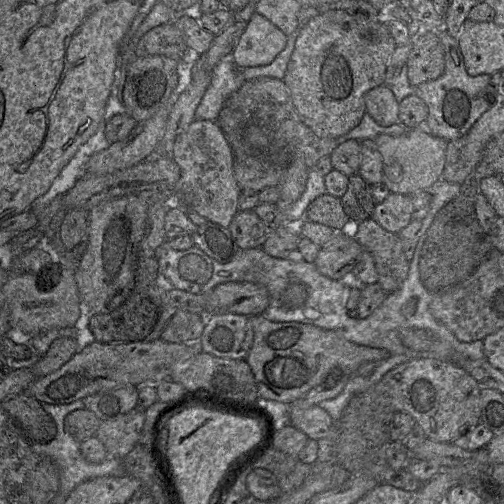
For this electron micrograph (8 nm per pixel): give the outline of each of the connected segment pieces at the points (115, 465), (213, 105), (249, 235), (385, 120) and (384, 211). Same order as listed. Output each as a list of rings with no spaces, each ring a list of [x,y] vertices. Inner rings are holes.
[[[83,399],[76,400],[69,404],[49,404],[41,403],[43,409],[48,413],[56,425],[56,436],[49,443],[31,443],[33,452],[50,458],[56,465],[59,471],[60,486],[63,490],[63,502],[67,499],[70,492],[80,483],[97,477],[113,476],[119,477],[125,475],[123,459],[108,457],[100,463],[90,463],[82,455],[79,447],[79,442],[74,440],[69,433],[66,432],[64,422],[66,416],[75,411],[85,408]]]
[[[298,30],[293,32],[290,36],[287,36],[285,48],[270,64],[266,66],[240,67],[235,63],[231,54],[226,55],[212,71],[209,85],[195,110],[195,120],[217,121],[226,99],[249,80],[263,77],[283,80],[288,62],[295,47],[297,35]]]
[[[238,211],[233,217],[229,232],[240,249],[261,248],[266,239],[266,228],[251,211]]]
[[[385,84],[369,90],[364,97],[365,112],[382,127],[396,124],[399,120],[399,102]]]
[[[390,193],[375,205],[372,219],[386,231],[398,235],[412,220],[411,196]]]

